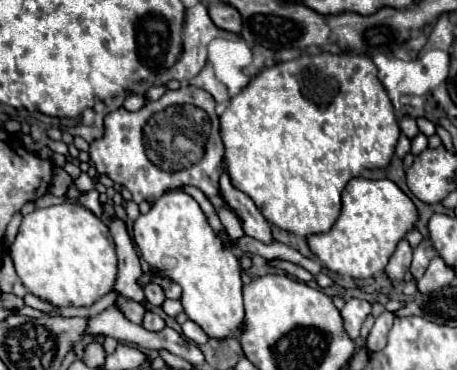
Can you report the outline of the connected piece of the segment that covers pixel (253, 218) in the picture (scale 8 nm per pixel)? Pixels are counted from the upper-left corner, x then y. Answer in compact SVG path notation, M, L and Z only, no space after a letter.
M227 172L221 174L219 184L221 184L221 194L223 194L225 202L227 202L227 204L231 206L231 210L235 210L237 216L241 218L245 234L251 236L251 238L255 238L255 240L259 240L259 242L263 242L263 244L275 242L275 238L273 238L273 234L271 234L271 224L269 224L269 220L261 214L261 210L255 206L255 202L253 202L247 194L243 194L241 190L237 190L237 188L231 184Z

